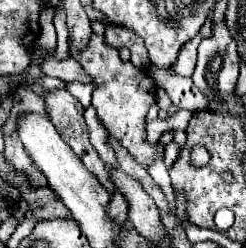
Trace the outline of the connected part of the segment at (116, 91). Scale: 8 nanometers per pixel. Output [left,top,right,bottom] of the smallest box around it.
[68,33,162,165]

